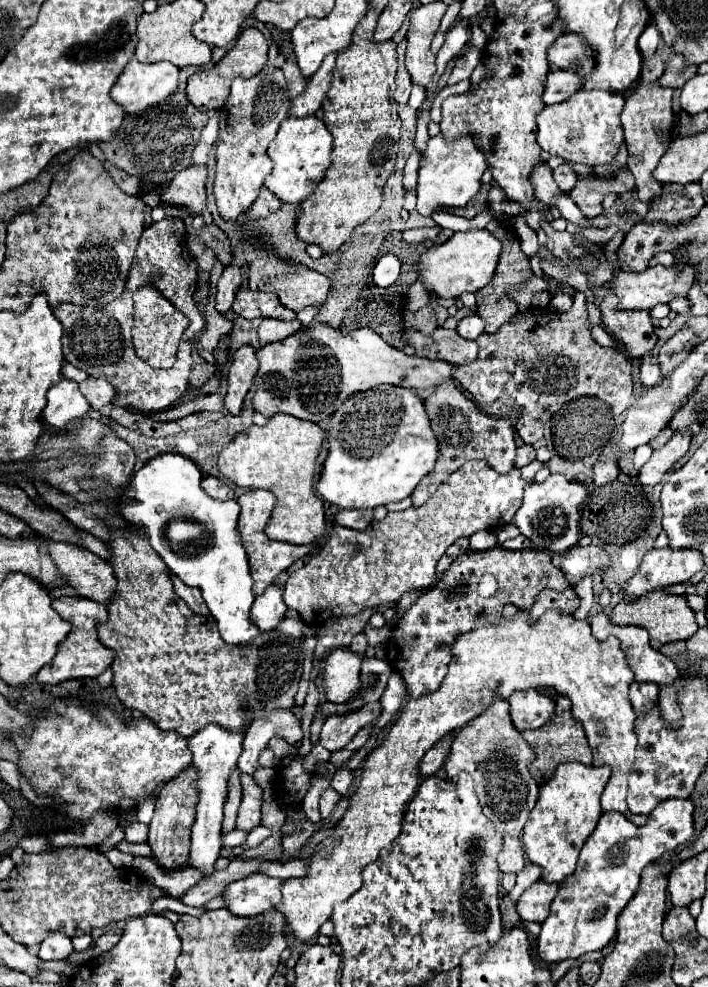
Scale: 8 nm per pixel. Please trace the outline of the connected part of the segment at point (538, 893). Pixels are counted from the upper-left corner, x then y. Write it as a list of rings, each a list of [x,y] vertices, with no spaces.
[[[545,881],[533,883],[517,901],[519,917],[523,921],[543,923],[549,915],[549,905],[555,899],[557,889],[559,889],[557,883],[545,883]]]

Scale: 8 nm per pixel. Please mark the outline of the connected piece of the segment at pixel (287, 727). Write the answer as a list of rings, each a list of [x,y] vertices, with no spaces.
[[[271,711],[265,717],[257,717],[249,725],[243,741],[243,753],[239,759],[239,769],[243,773],[255,773],[255,769],[259,767],[259,753],[267,747],[271,737],[283,737],[289,743],[299,743],[303,739],[301,723],[295,719],[293,711]]]

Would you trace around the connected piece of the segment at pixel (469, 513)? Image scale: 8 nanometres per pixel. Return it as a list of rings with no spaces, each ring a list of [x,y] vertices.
[[[467,461],[449,477],[449,481],[441,483],[433,497],[421,507],[409,507],[401,513],[387,513],[383,521],[373,521],[363,531],[335,525],[319,553],[313,555],[305,567],[289,575],[283,589],[283,601],[289,609],[295,609],[301,615],[303,623],[307,623],[309,627],[319,627],[329,617],[349,617],[359,615],[369,607],[389,607],[397,603],[405,591],[427,589],[435,581],[437,561],[453,541],[457,541],[459,537],[471,537],[479,529],[493,531],[497,525],[511,523],[515,519],[515,513],[521,507],[523,489],[529,483],[531,481],[525,481],[517,467],[501,475],[483,461]]]

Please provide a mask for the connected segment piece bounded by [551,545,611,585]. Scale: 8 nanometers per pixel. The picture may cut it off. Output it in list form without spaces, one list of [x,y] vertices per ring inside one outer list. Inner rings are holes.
[[[575,545],[565,553],[553,553],[551,559],[553,559],[553,565],[563,571],[569,585],[577,585],[583,577],[601,575],[611,567],[609,553],[603,551],[603,557],[589,557],[587,549],[581,545]]]

